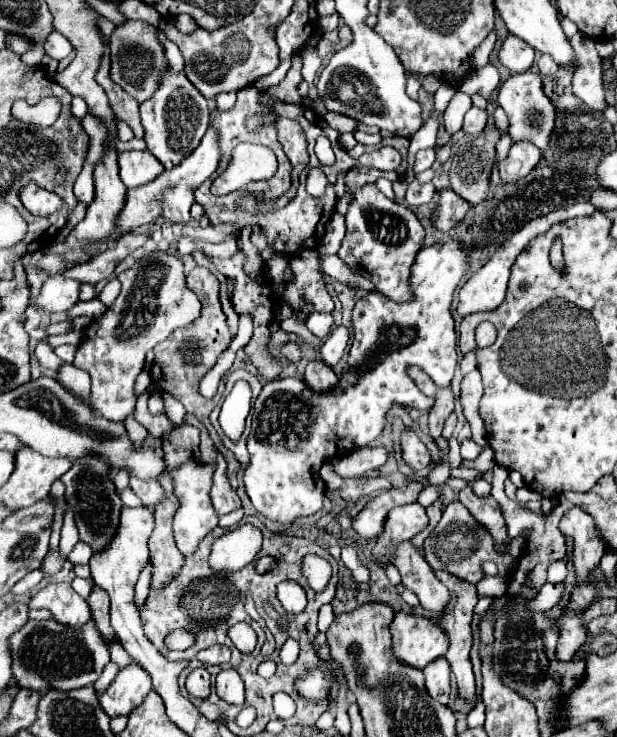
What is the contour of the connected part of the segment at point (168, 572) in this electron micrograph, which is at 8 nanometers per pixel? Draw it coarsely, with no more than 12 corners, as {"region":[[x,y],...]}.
{"region":[[172,479],[160,485],[168,499],[154,507],[148,541],[154,565],[150,587],[164,587],[180,571],[184,555],[172,537],[178,499]]}

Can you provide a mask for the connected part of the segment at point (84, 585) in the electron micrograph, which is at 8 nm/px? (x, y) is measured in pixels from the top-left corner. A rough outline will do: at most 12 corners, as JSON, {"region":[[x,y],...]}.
{"region":[[74,579],[72,589],[82,599],[92,589],[92,579]]}

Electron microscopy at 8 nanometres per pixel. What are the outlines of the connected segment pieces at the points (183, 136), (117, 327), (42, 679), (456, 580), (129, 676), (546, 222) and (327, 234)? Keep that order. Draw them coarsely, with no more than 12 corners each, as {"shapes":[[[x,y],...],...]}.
{"shapes":[[[168,69],[140,105],[148,151],[166,169],[200,145],[210,107]],[[182,261],[122,271],[118,299],[74,365],[90,405],[124,421],[146,351],[190,325],[200,301]],[[28,621],[10,637],[18,687],[80,689],[110,661],[94,621]],[[446,571],[452,591],[442,615],[450,647],[444,655],[464,699],[476,699],[470,663],[476,585]],[[136,663],[98,697],[108,717],[130,715],[152,691]],[[574,203],[532,219],[474,273],[458,293],[458,315],[504,301],[518,253],[550,225],[592,215]],[[336,211],[326,223],[318,246],[322,255],[338,253],[344,233],[344,215]]]}

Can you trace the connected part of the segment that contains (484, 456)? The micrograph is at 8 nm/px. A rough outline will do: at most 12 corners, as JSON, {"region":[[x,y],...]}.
{"region":[[487,445],[474,461],[461,466],[481,472],[495,465],[494,451]]}

